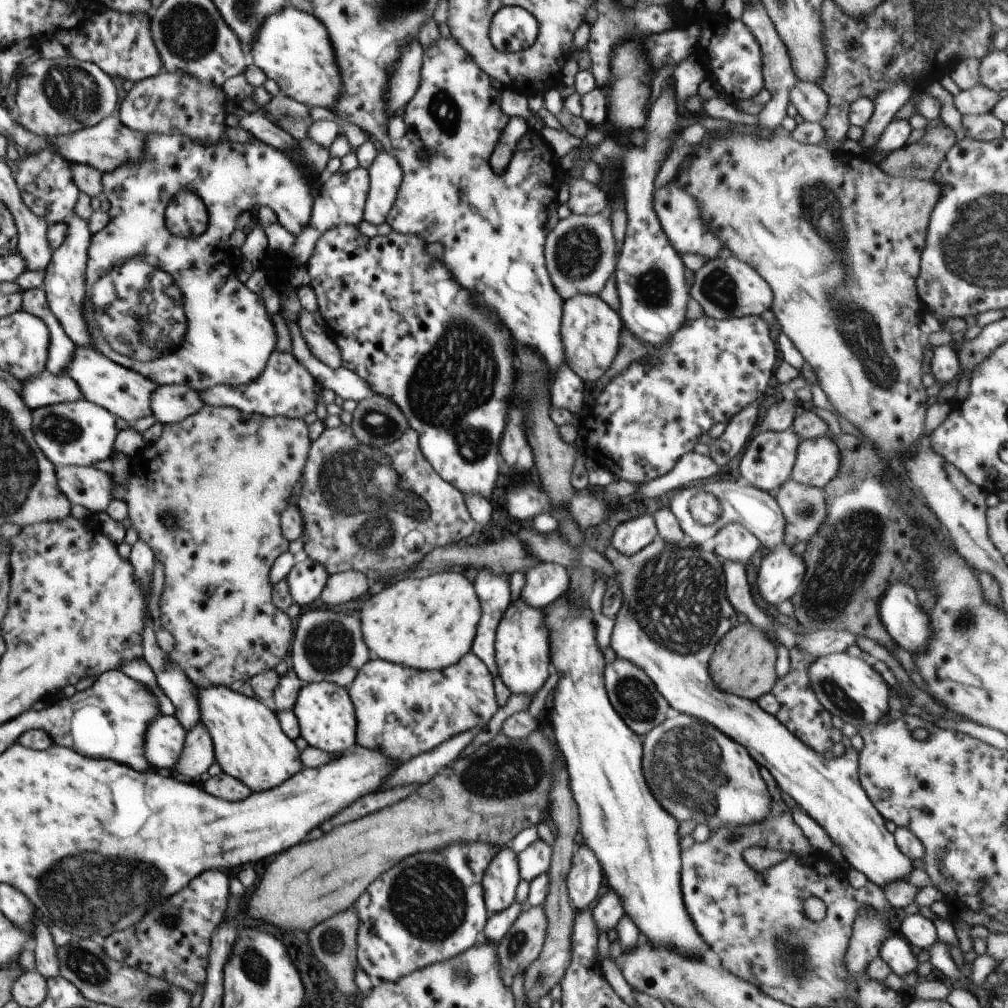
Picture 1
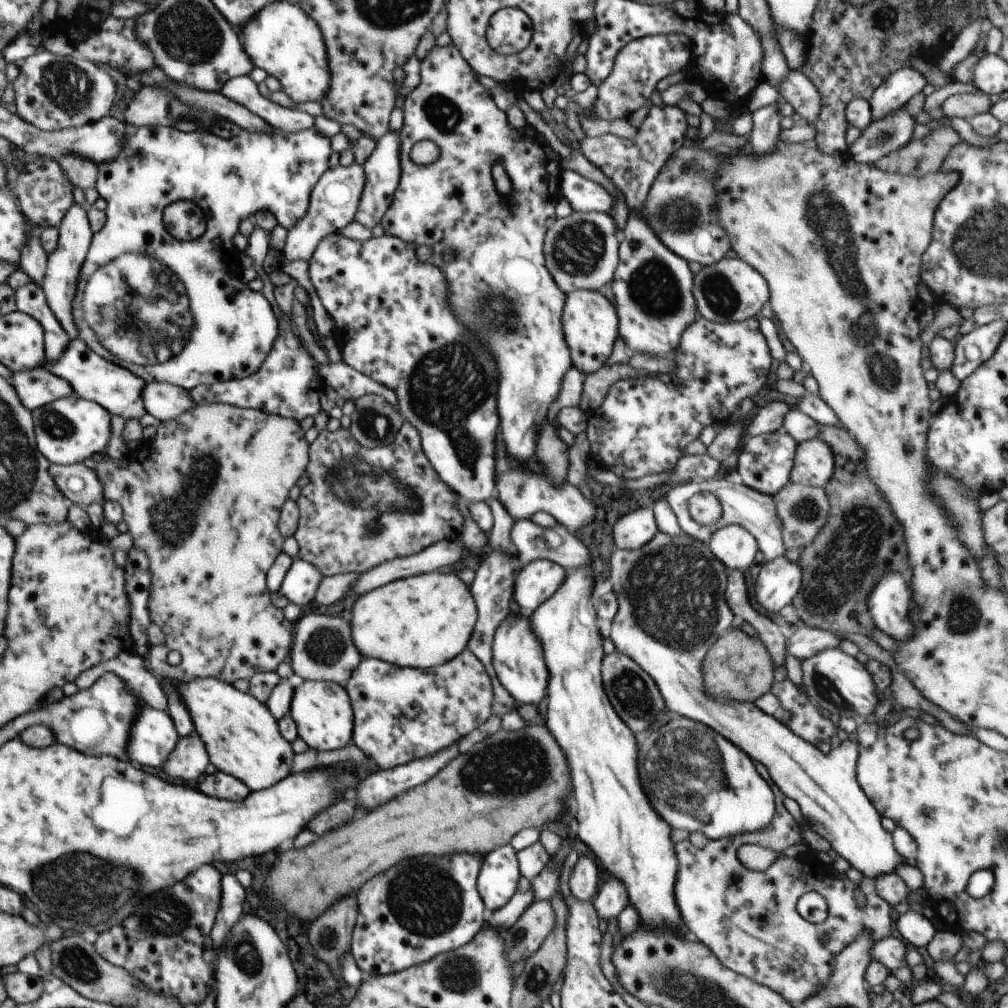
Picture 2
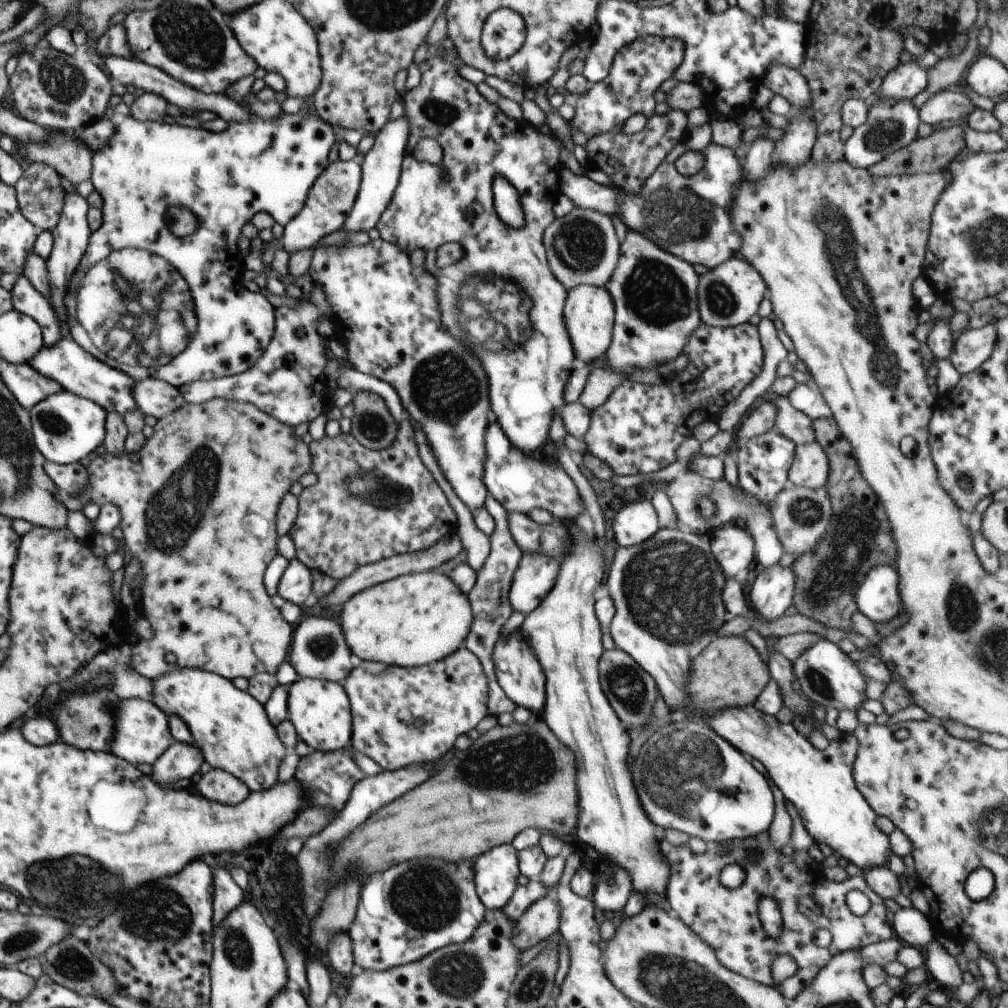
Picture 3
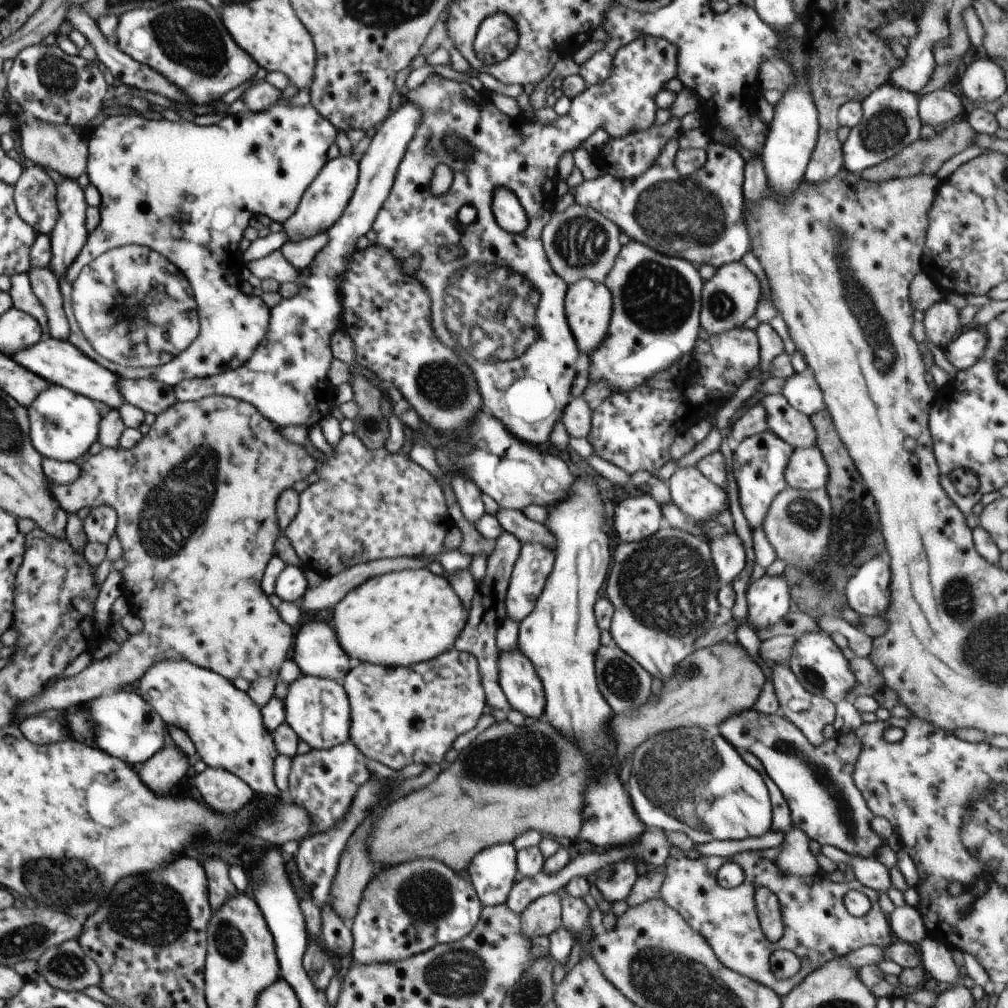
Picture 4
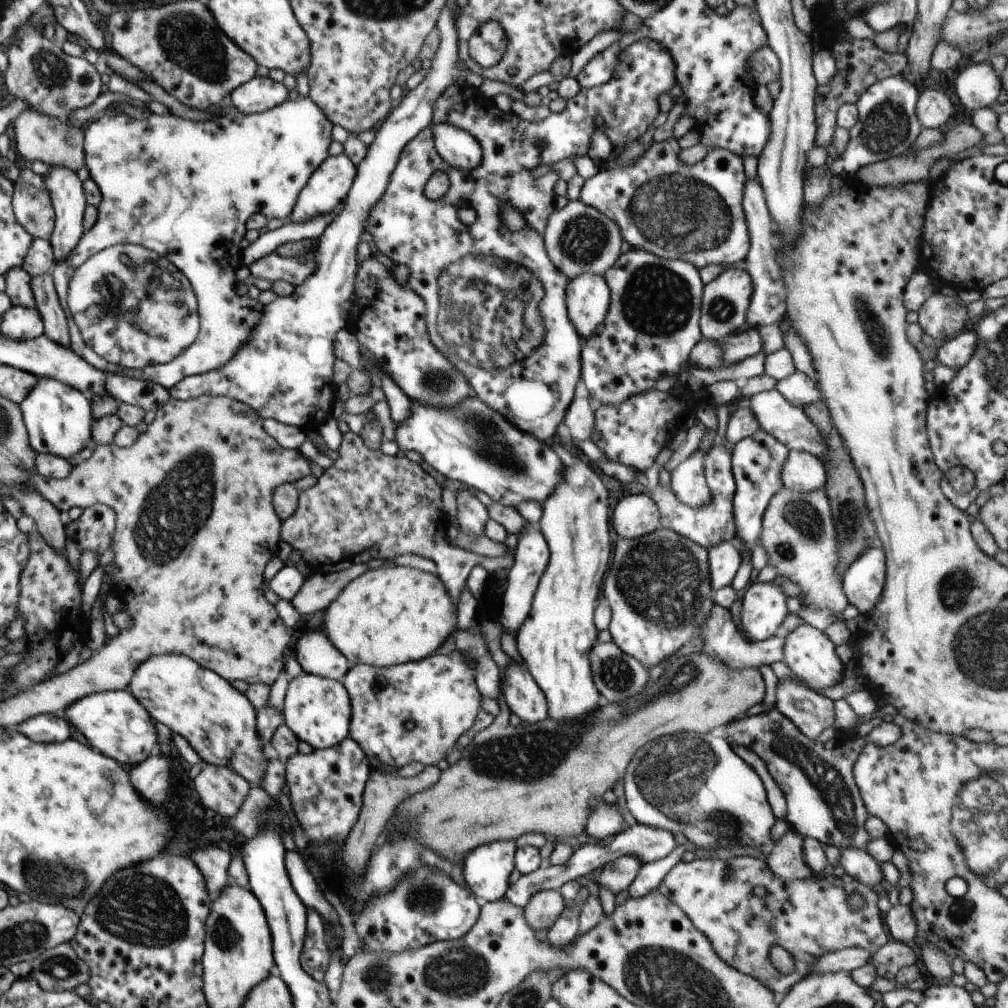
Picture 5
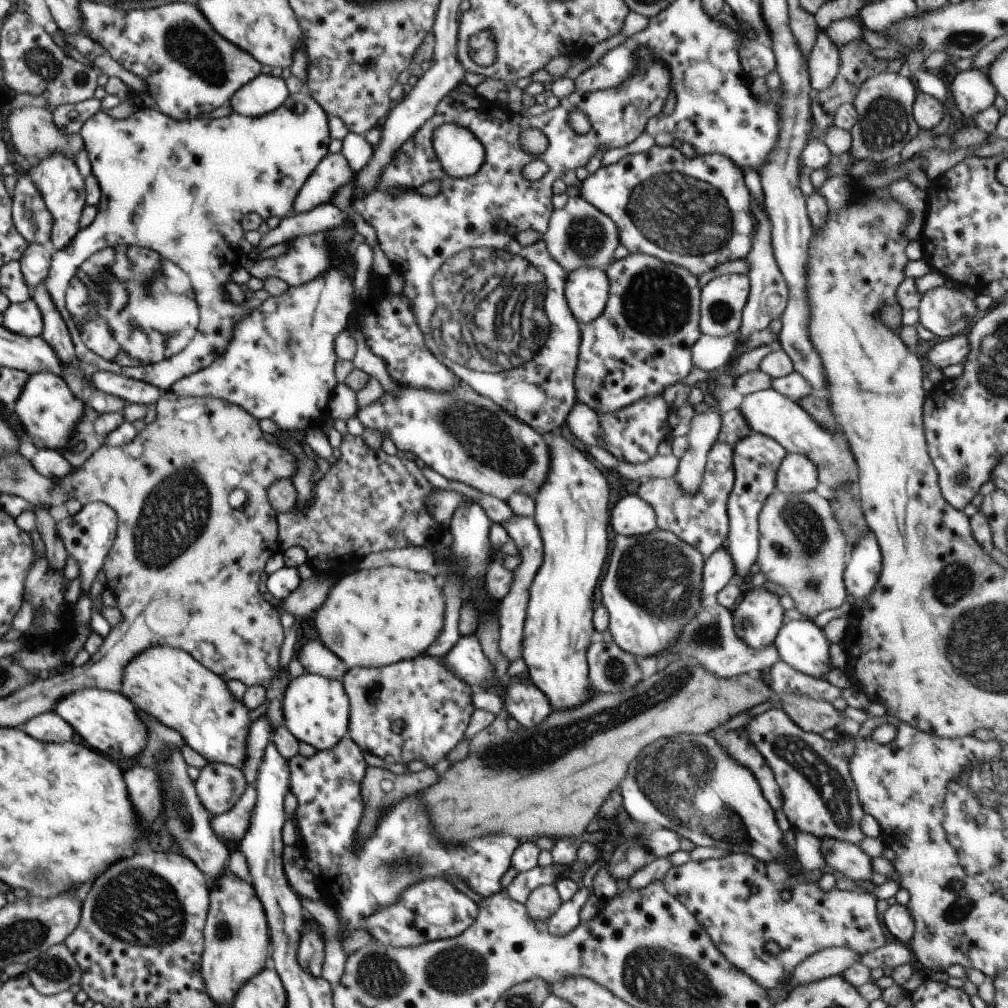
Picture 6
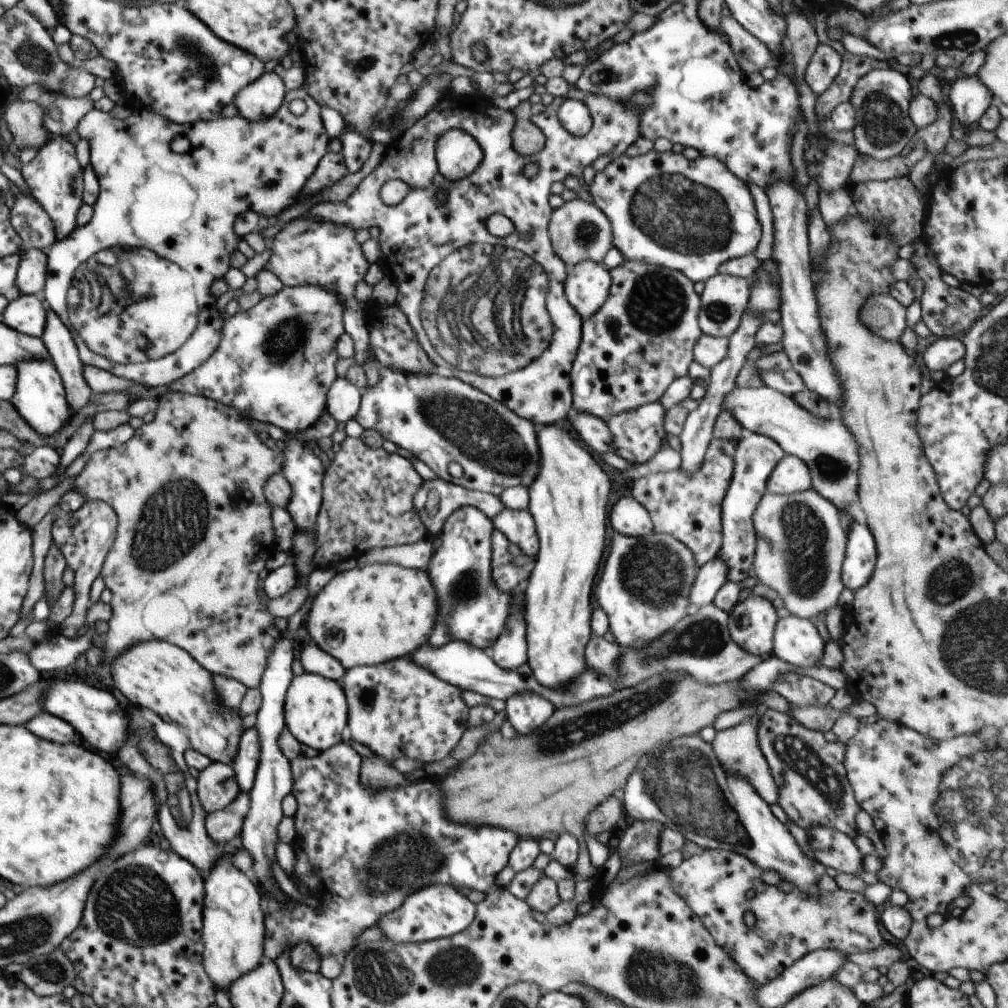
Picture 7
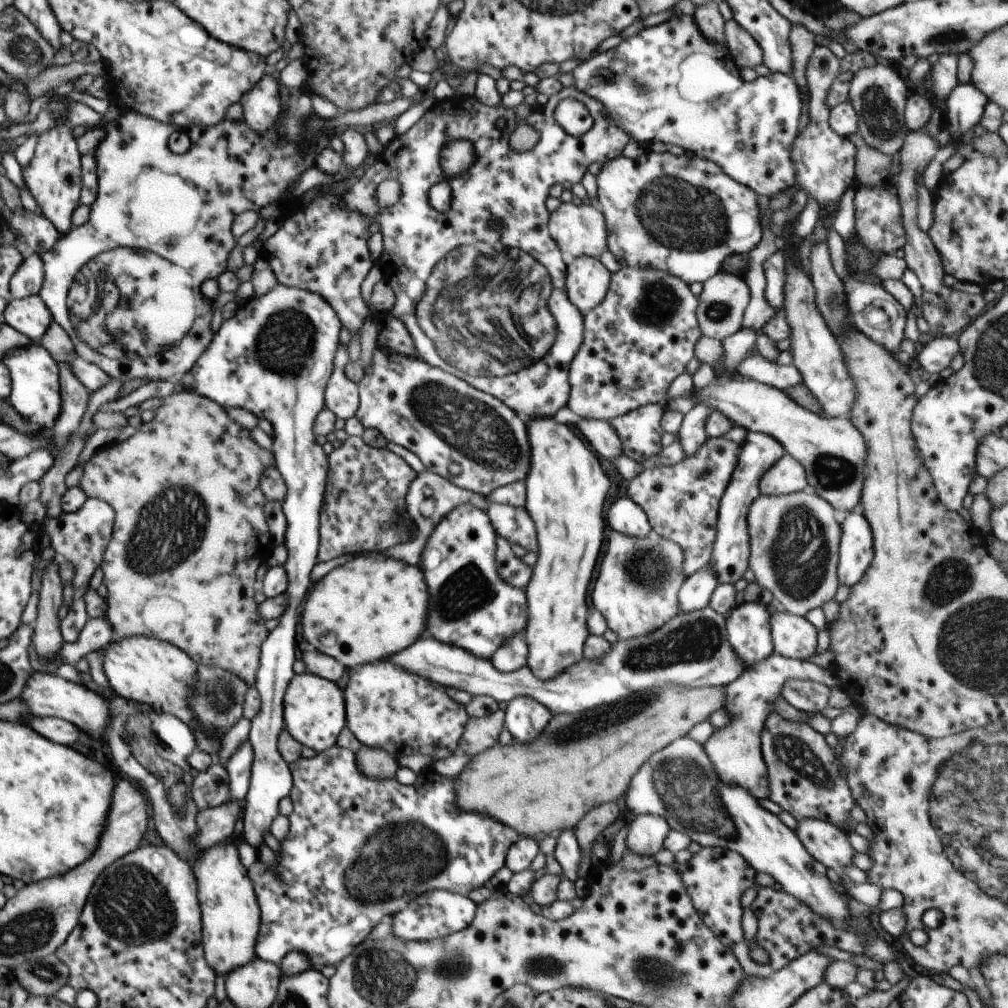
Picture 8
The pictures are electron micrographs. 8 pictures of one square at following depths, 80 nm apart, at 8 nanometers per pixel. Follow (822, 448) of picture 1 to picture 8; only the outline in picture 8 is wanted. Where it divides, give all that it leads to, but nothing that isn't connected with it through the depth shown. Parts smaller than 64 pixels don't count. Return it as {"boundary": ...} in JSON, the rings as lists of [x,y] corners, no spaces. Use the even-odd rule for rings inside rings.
{"boundary":[[[786,454],[761,479],[761,495],[788,495],[808,490],[805,469],[792,456]]]}

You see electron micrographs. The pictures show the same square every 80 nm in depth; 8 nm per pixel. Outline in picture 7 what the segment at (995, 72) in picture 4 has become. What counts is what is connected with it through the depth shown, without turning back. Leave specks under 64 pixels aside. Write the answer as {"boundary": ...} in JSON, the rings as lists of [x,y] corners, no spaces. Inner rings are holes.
{"boundary":[[[959,74],[950,86],[950,109],[965,128],[978,122],[992,104],[993,95],[978,76]]]}

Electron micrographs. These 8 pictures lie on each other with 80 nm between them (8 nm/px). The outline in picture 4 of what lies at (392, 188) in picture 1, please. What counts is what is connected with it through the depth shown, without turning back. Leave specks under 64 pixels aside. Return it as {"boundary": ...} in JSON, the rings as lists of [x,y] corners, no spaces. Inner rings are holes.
{"boundary":[[[405,98],[403,105],[371,134],[370,145],[358,159],[358,184],[348,206],[339,221],[326,231],[330,240],[316,254],[305,286],[296,296],[283,298],[277,306],[270,308],[269,332],[262,341],[262,348],[258,348],[252,358],[234,371],[215,377],[182,380],[173,386],[178,401],[196,402],[210,394],[234,397],[253,404],[276,426],[319,424],[334,410],[337,406],[335,386],[326,374],[333,359],[331,336],[343,327],[339,282],[343,279],[351,254],[358,249],[358,238],[373,228],[379,210],[390,196],[399,164],[421,120],[421,110],[412,98]]]}

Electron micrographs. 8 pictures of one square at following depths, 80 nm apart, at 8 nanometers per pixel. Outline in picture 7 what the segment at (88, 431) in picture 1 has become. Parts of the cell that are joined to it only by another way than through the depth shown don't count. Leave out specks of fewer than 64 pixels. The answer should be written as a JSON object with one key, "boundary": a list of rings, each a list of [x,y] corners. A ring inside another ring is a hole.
{"boundary":[[[39,357],[38,360],[36,358],[24,360],[15,367],[18,372],[16,374],[16,391],[9,402],[14,405],[20,416],[42,436],[52,436],[68,425],[73,416],[73,410],[69,405],[68,394],[65,392],[61,374],[53,362],[42,360]]]}

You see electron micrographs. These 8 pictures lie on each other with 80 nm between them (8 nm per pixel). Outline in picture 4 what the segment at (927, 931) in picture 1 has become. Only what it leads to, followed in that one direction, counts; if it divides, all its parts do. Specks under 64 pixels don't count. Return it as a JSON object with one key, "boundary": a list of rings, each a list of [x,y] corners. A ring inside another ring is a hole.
{"boundary":[[[910,905],[896,907],[891,913],[889,922],[891,932],[900,941],[918,946],[927,936],[926,927],[917,908]]]}

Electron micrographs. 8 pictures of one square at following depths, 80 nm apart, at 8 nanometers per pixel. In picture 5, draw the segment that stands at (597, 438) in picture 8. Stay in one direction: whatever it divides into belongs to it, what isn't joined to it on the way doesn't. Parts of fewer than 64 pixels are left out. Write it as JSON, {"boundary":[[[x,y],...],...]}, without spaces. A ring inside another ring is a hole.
{"boundary":[[[574,398],[563,422],[568,426],[569,434],[574,442],[590,439],[594,430],[595,413],[590,409],[588,399]]]}

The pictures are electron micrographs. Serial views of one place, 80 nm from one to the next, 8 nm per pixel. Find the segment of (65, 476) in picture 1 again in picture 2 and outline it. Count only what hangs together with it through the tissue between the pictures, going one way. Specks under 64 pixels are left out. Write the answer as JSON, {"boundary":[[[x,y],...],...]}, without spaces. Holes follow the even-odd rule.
{"boundary":[[[84,463],[71,465],[53,465],[50,473],[70,500],[80,507],[86,508],[90,504],[104,504],[103,484],[97,478],[96,471],[86,467]]]}

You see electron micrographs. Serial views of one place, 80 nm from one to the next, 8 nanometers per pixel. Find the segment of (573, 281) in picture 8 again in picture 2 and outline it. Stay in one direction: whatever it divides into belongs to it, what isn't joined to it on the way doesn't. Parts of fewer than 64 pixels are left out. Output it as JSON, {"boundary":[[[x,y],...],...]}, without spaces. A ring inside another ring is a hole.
{"boundary":[[[580,289],[565,298],[561,319],[573,366],[585,376],[600,370],[610,358],[612,348],[619,337],[619,322],[615,305],[600,291]]]}

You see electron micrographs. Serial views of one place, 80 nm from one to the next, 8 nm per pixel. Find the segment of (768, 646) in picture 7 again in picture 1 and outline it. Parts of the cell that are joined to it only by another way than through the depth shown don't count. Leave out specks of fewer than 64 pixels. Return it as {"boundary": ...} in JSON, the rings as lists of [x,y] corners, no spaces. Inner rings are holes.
{"boundary":[[[782,542],[763,556],[757,584],[765,602],[774,606],[791,599],[801,587],[805,562],[786,543]]]}

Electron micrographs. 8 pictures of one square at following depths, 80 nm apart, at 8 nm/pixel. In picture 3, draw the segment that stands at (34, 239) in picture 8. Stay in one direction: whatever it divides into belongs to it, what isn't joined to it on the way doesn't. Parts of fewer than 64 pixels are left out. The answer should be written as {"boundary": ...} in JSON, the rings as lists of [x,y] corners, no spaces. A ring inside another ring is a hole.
{"boundary":[[[31,164],[14,186],[22,214],[39,231],[53,231],[60,222],[66,196],[61,177],[50,165]]]}

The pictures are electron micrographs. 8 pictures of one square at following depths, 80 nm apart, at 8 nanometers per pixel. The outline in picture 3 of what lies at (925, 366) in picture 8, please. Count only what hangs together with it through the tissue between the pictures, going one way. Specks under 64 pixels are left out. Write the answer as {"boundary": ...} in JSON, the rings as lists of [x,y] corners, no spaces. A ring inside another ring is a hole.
{"boundary":[[[989,322],[979,329],[962,331],[956,337],[948,359],[961,376],[968,374],[990,358],[996,339],[995,322]]]}

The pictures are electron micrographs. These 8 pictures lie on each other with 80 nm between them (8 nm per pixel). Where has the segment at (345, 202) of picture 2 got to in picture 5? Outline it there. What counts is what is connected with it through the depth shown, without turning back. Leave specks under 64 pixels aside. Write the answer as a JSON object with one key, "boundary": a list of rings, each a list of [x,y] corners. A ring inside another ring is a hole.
{"boundary":[[[351,134],[345,140],[343,153],[336,156],[328,155],[326,160],[323,160],[322,164],[314,171],[310,180],[303,186],[301,193],[298,195],[298,200],[288,218],[288,222],[301,223],[320,215],[327,215],[332,212],[335,215],[337,214],[356,178],[357,164],[364,160],[367,153],[367,146],[354,135]]]}

